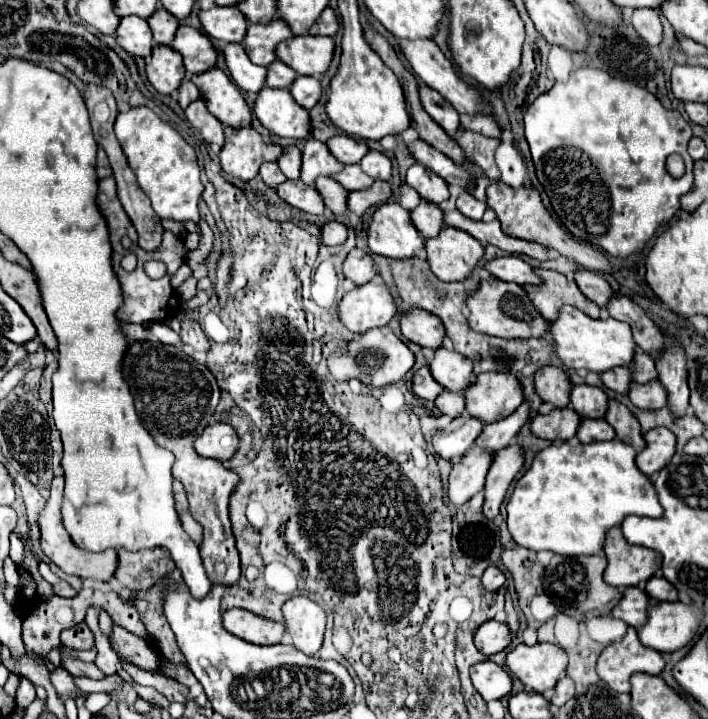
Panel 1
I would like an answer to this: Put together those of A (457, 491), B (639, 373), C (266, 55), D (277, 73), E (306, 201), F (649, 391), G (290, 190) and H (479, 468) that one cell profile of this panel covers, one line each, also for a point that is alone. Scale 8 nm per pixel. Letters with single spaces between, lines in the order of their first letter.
A H
B
C
D
E G
F

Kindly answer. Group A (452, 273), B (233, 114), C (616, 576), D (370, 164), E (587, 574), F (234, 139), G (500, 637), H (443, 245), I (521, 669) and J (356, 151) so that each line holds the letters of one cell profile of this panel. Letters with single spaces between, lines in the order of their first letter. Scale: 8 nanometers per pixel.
A H
B
C
D
E
F
G
I
J

